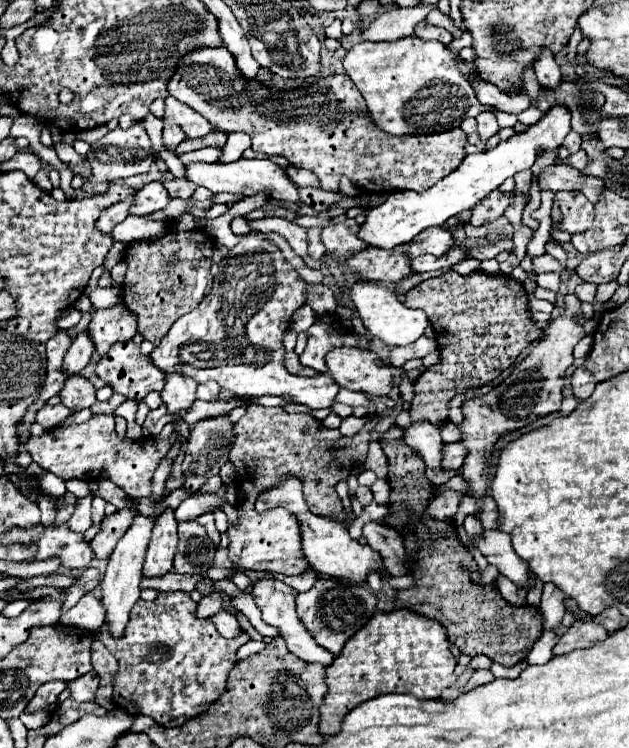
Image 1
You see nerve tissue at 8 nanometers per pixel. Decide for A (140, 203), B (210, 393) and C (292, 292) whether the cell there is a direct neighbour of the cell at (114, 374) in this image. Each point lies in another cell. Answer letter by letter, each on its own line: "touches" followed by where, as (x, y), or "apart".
A: apart
B: apart
C: touches (155, 364)

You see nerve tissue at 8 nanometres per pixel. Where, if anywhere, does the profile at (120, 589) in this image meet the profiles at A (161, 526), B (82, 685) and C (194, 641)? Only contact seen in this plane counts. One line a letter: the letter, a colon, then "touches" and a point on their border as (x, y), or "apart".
A: touches (146, 548)
B: apart
C: touches (125, 625)

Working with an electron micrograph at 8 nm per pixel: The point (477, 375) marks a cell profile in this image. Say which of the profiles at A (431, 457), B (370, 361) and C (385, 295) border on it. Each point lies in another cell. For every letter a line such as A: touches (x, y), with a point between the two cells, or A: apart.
A: touches (421, 421)
B: apart
C: touches (416, 308)

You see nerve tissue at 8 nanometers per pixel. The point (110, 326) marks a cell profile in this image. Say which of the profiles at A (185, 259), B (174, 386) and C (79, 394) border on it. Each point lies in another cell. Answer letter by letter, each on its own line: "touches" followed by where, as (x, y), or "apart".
A: touches (133, 312)
B: apart
C: apart

